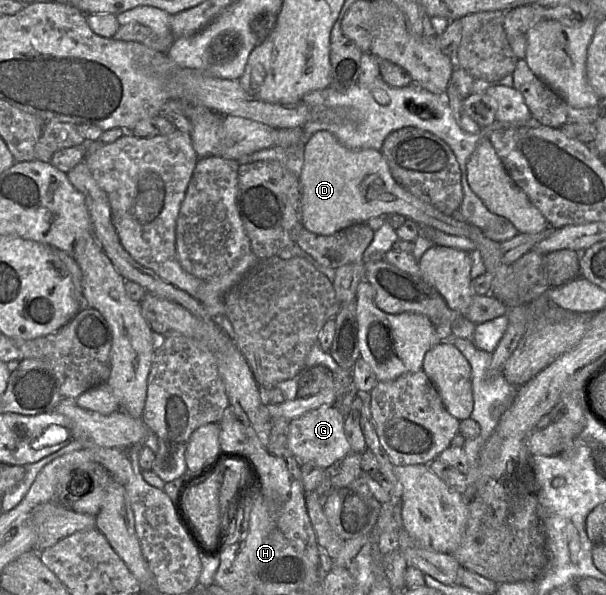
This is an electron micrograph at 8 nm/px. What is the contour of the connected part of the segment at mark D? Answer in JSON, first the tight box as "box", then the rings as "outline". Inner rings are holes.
{"box":[300,130,485,240],"outline":[[[326,130],[311,134],[304,145],[300,187],[302,225],[316,234],[330,235],[349,225],[367,222],[372,217],[400,214],[417,224],[428,225],[450,235],[471,240],[485,237],[480,228],[443,214],[395,182],[381,150],[348,148]]]}

